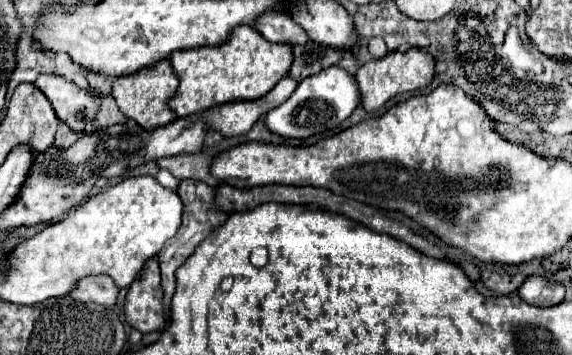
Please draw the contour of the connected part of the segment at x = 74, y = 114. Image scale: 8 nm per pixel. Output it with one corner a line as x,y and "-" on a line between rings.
40,74
34,84
52,102
58,118
72,130
92,130
92,118
98,108
98,94
86,92
56,74

